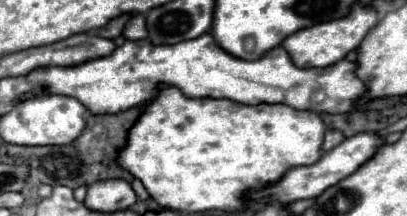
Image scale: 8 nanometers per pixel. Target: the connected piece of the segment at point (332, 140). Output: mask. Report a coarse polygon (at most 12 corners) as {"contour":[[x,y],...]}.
{"contour":[[328,130],[322,150],[330,152],[344,140],[340,130]]}

